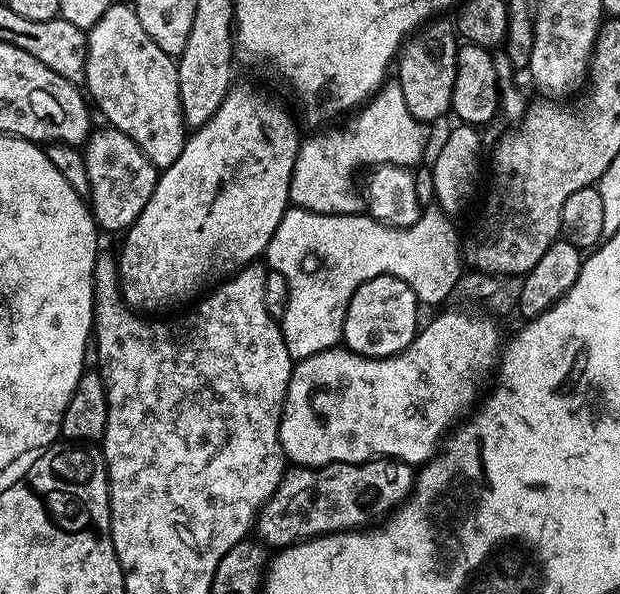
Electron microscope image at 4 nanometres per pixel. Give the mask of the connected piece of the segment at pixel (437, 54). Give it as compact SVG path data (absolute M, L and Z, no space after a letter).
M439 17L422 26L399 49L397 82L405 97L405 106L417 121L434 125L443 114L451 111L453 81L457 81L457 53L461 46L457 32L446 18Z

